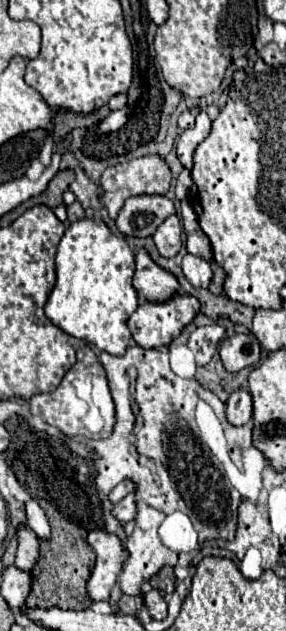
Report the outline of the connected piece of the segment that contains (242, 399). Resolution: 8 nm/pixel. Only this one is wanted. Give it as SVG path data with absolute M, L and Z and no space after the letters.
M237 389L227 401L227 421L231 425L245 425L253 421L253 399L247 389Z

